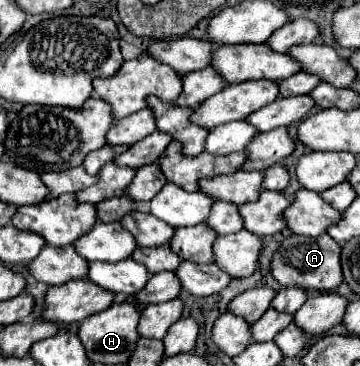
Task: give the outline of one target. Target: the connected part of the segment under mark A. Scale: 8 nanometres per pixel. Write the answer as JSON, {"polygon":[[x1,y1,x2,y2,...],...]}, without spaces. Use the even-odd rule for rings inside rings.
{"polygon":[[327,233,319,237,291,235,281,243,277,253,273,255,273,261,271,261,273,277,283,287,301,287,301,289,311,289,311,291,335,291,343,283,339,253,341,253,341,243,333,241,331,235]]}

